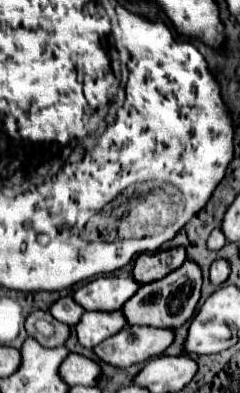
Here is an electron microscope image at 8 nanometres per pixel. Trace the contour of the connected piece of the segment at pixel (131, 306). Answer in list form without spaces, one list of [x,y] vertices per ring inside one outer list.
[[[186,260],[180,268],[168,276],[140,286],[140,290],[122,306],[126,320],[132,324],[148,324],[156,328],[178,328],[192,318],[196,304],[200,300],[202,288],[202,268],[194,260]]]

